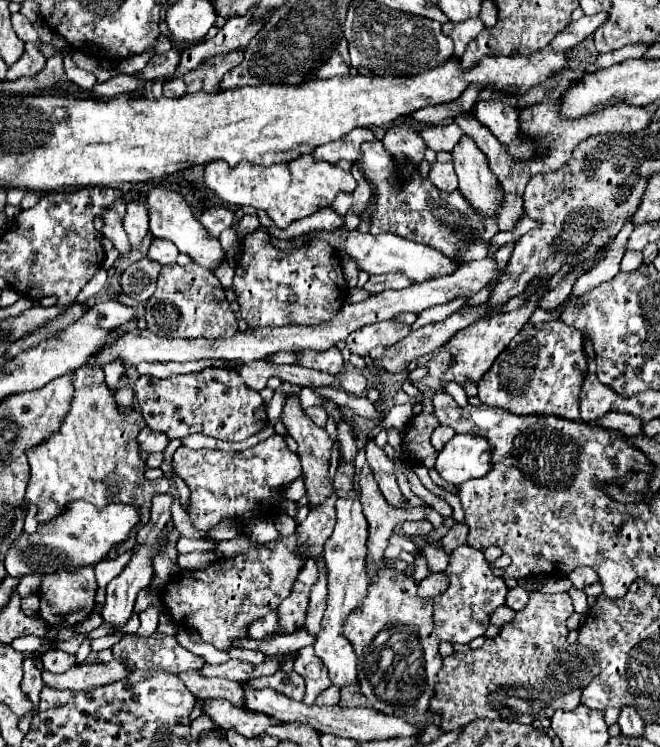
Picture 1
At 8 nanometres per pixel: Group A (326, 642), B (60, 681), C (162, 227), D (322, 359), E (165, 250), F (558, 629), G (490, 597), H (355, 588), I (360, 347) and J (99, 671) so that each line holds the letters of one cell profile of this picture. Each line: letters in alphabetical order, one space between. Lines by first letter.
A H
B J
C
D
E
F
G
I

